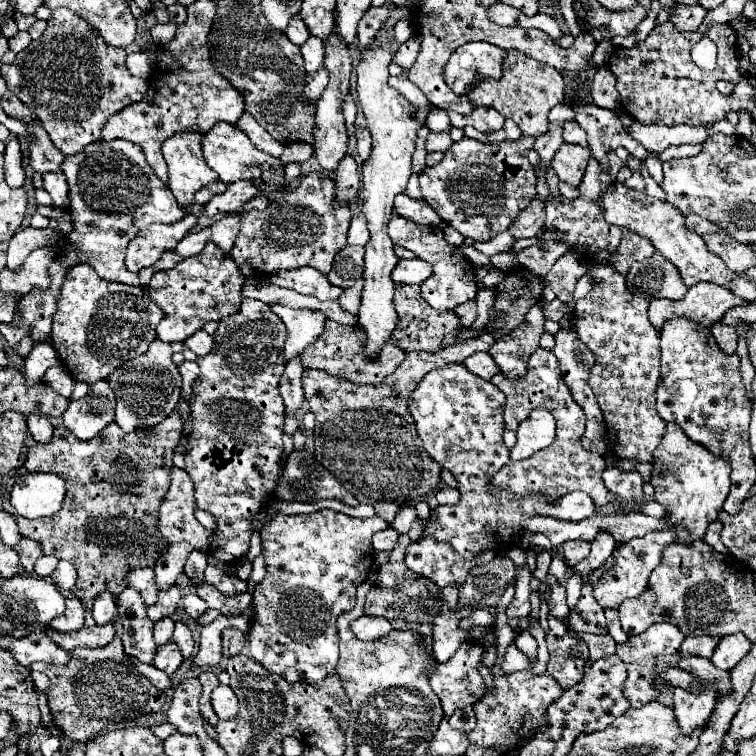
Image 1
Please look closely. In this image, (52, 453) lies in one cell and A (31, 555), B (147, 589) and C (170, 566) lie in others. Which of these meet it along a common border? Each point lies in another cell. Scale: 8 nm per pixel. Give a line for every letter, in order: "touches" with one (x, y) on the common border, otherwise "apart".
A: touches (36, 542)
B: touches (133, 570)
C: touches (161, 556)

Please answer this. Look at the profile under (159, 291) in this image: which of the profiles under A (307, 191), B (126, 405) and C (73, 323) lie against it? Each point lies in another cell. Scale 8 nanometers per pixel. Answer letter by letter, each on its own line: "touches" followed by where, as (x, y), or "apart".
A: touches (237, 265)
B: touches (163, 340)
C: touches (160, 310)

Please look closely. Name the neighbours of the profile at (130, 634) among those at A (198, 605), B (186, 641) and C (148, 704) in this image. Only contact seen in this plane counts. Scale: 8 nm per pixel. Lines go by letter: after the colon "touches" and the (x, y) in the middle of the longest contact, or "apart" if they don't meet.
A: apart
B: apart
C: touches (121, 639)

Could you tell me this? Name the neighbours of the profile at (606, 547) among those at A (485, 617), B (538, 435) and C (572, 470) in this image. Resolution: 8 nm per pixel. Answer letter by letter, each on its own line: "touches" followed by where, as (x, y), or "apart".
A: apart
B: apart
C: apart

